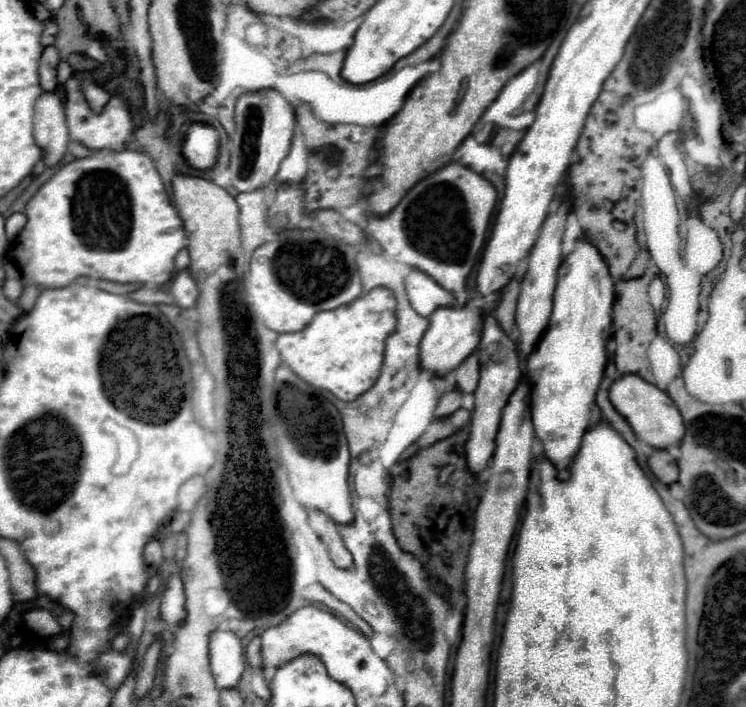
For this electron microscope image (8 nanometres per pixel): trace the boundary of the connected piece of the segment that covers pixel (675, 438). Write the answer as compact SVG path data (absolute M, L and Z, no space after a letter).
M626 374L612 384L610 398L612 398L612 404L616 406L616 410L628 420L628 424L632 426L636 436L642 442L646 442L648 446L662 450L668 446L678 446L682 442L684 422L682 422L680 410L676 408L676 404L670 400L670 396L664 390L656 388L654 384L642 380L636 374Z

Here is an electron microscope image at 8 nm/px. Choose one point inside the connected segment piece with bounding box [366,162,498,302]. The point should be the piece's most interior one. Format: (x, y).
(439, 227)

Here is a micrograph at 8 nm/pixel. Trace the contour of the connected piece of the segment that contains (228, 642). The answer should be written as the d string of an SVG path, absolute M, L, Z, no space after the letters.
M216 630L210 636L210 670L218 688L234 688L246 668L244 646L234 632Z

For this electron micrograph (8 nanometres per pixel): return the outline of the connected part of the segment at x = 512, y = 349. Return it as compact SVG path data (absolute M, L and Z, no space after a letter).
M492 314L484 318L482 344L478 346L478 354L480 354L480 382L478 382L478 388L474 390L476 408L472 410L470 438L466 442L466 460L474 476L478 476L488 466L488 460L492 458L496 430L500 428L500 414L508 402L508 394L512 394L512 390L516 388L516 382L520 382L520 376L522 376L516 346L510 342L506 332L502 332L502 328L498 326Z

